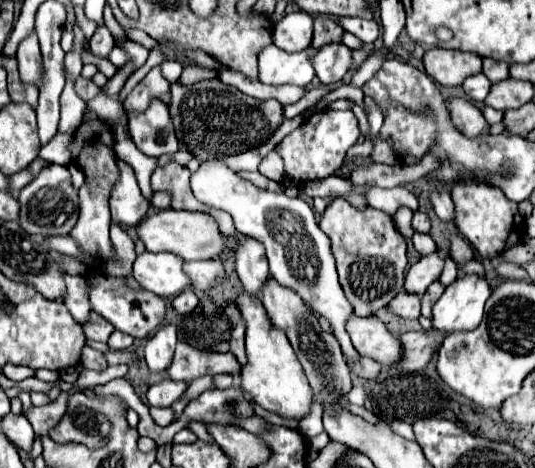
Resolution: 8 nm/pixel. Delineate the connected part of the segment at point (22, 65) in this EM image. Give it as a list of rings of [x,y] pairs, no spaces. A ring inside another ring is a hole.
[[[31,31],[17,47],[17,61],[19,61],[19,73],[23,83],[35,83],[39,85],[39,73],[41,73],[41,51],[35,31]]]

